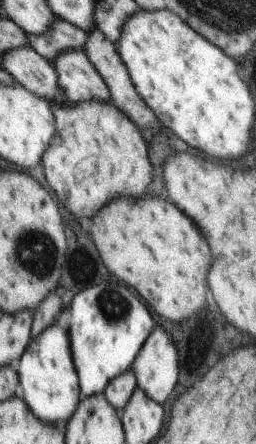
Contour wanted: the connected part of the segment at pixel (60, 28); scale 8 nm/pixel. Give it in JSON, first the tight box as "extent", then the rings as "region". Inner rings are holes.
{"extent":[26,20,88,62],"region":[[[55,20],[48,33],[40,35],[26,35],[29,46],[41,56],[53,62],[61,53],[67,51],[82,51],[88,41],[88,34],[71,26],[65,20]]]}

